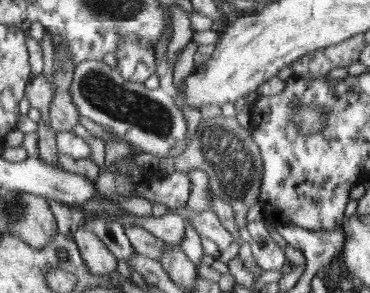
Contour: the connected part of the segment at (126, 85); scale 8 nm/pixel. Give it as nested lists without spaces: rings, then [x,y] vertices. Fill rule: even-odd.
[[[128,36],[116,48],[117,68],[100,60],[86,60],[75,67],[70,96],[80,115],[110,128],[142,152],[158,157],[177,156],[187,149],[188,126],[174,99],[176,88],[172,88],[172,72],[162,74],[162,88],[151,90],[143,83],[155,72],[155,55],[152,46],[146,48],[140,40]]]

